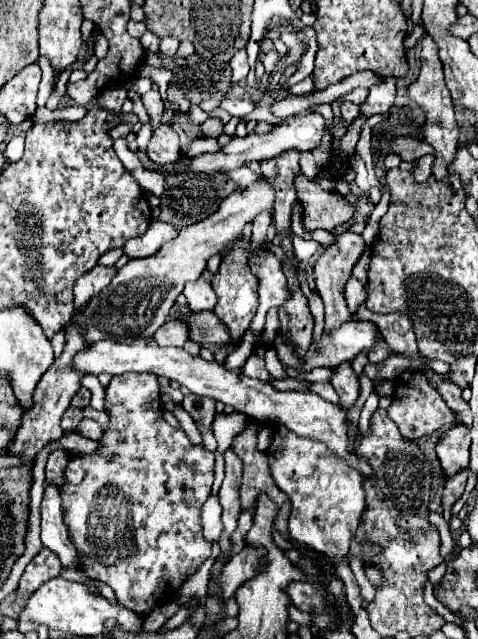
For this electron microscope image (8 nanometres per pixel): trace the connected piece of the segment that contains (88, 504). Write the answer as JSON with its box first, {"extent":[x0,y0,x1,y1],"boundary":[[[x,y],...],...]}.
{"extent":[60,372,214,617],"boundary":[[[128,372],[113,377],[110,385],[108,385],[108,395],[106,395],[104,409],[110,415],[110,423],[108,423],[106,431],[102,433],[102,437],[98,439],[100,447],[94,453],[74,453],[74,455],[70,455],[70,465],[66,465],[64,483],[62,483],[62,489],[60,489],[64,523],[70,531],[70,541],[78,551],[78,561],[82,561],[82,565],[84,565],[82,571],[88,577],[110,585],[114,589],[116,599],[118,599],[120,605],[126,605],[130,611],[138,613],[140,617],[146,617],[164,599],[170,601],[178,593],[182,583],[192,573],[196,573],[196,569],[212,555],[212,543],[206,541],[204,535],[202,535],[200,513],[202,513],[202,505],[210,497],[210,489],[212,489],[212,483],[214,483],[214,453],[210,453],[208,449],[194,449],[194,445],[188,441],[188,437],[182,429],[174,429],[164,421],[162,401],[160,401],[160,385],[158,377],[152,373]]]}

